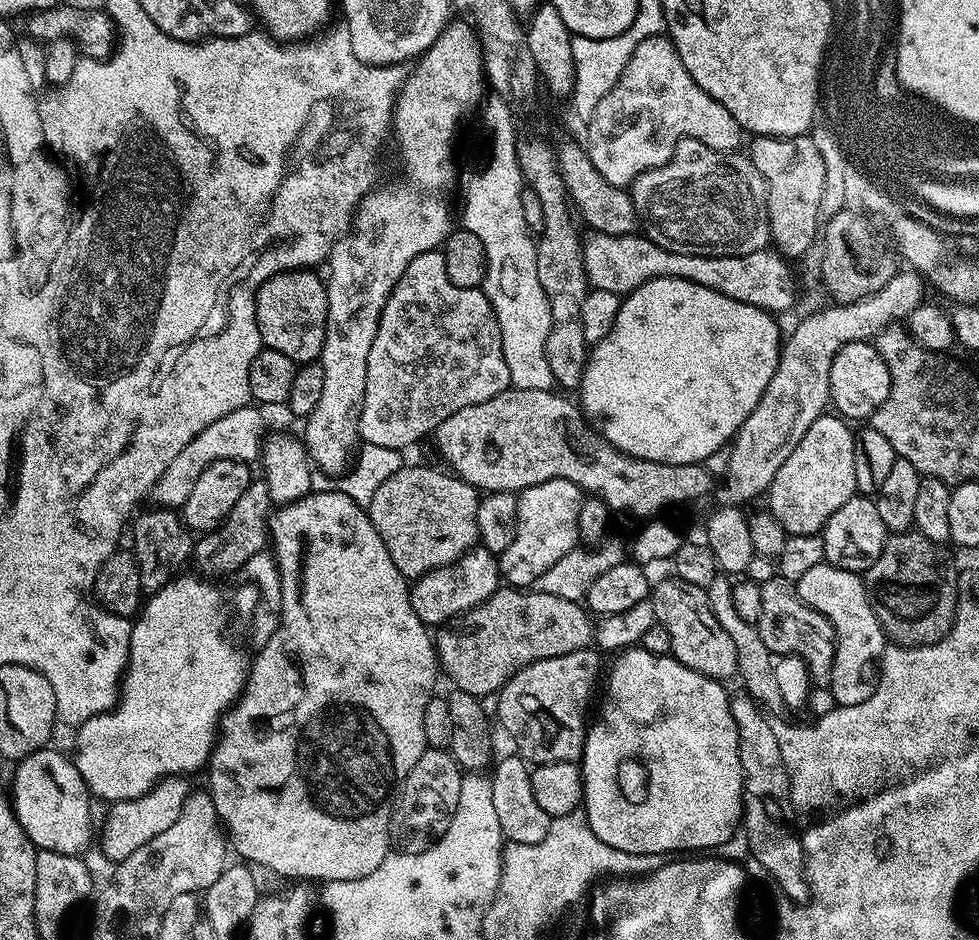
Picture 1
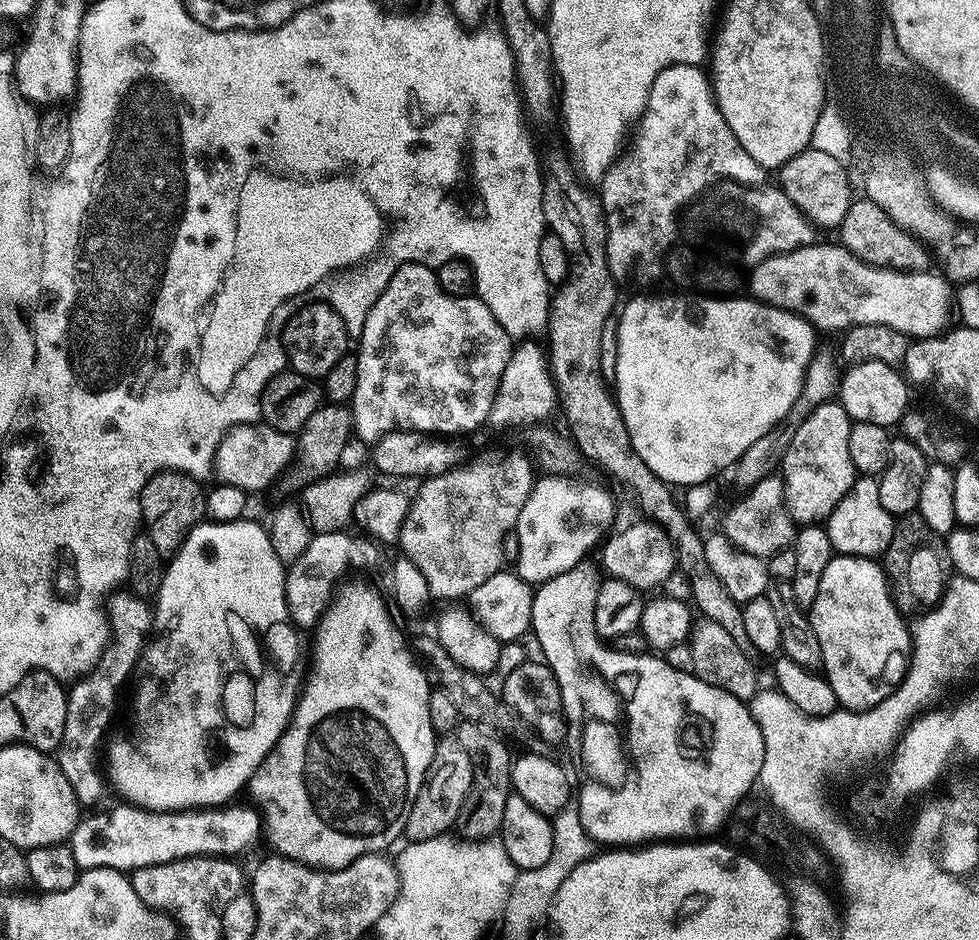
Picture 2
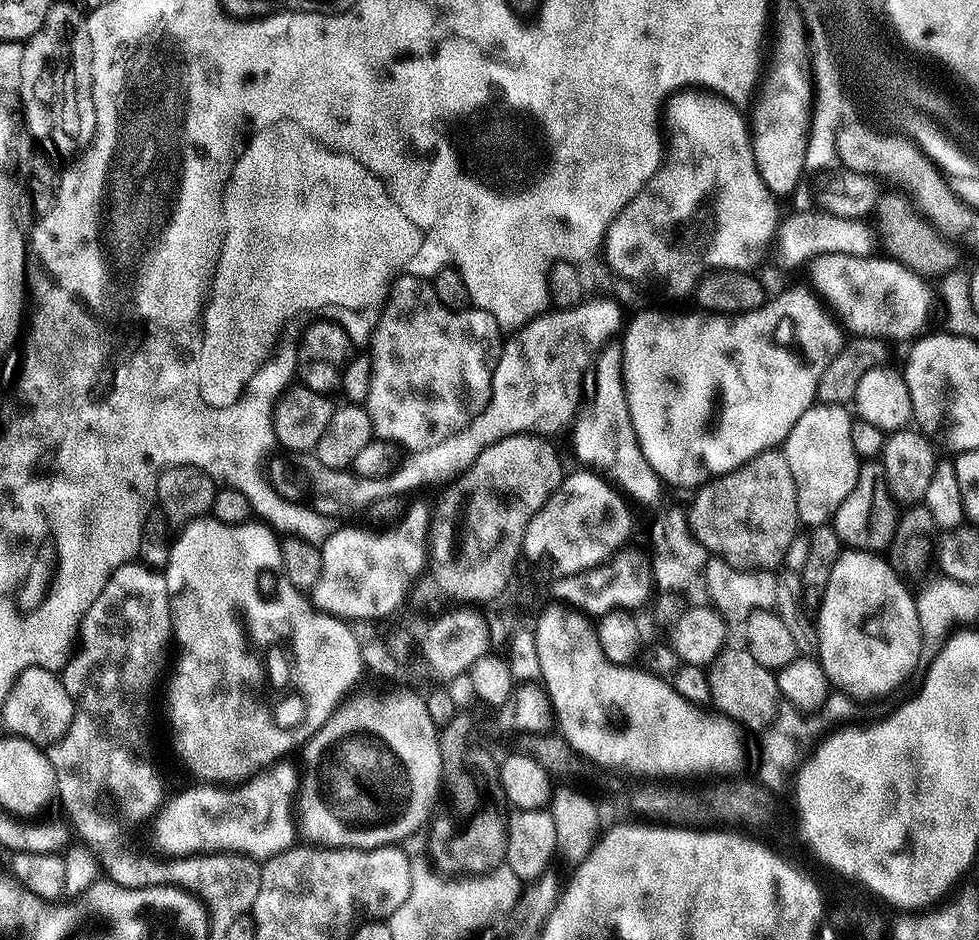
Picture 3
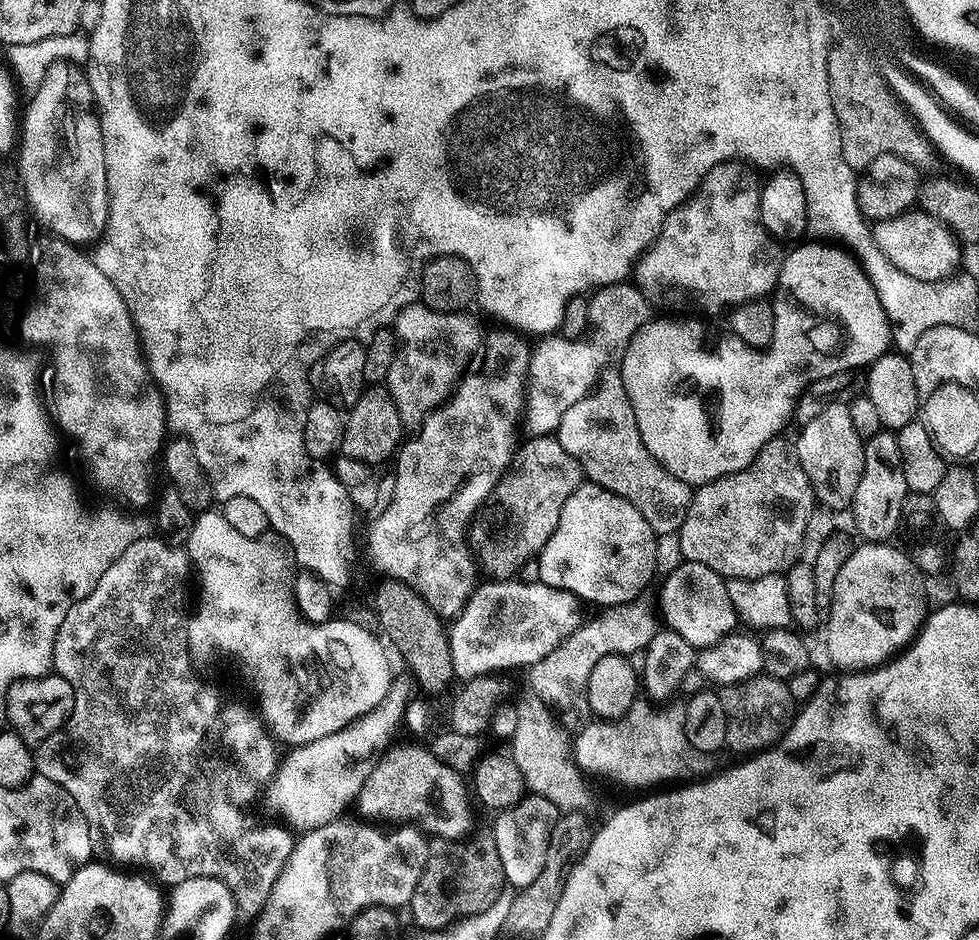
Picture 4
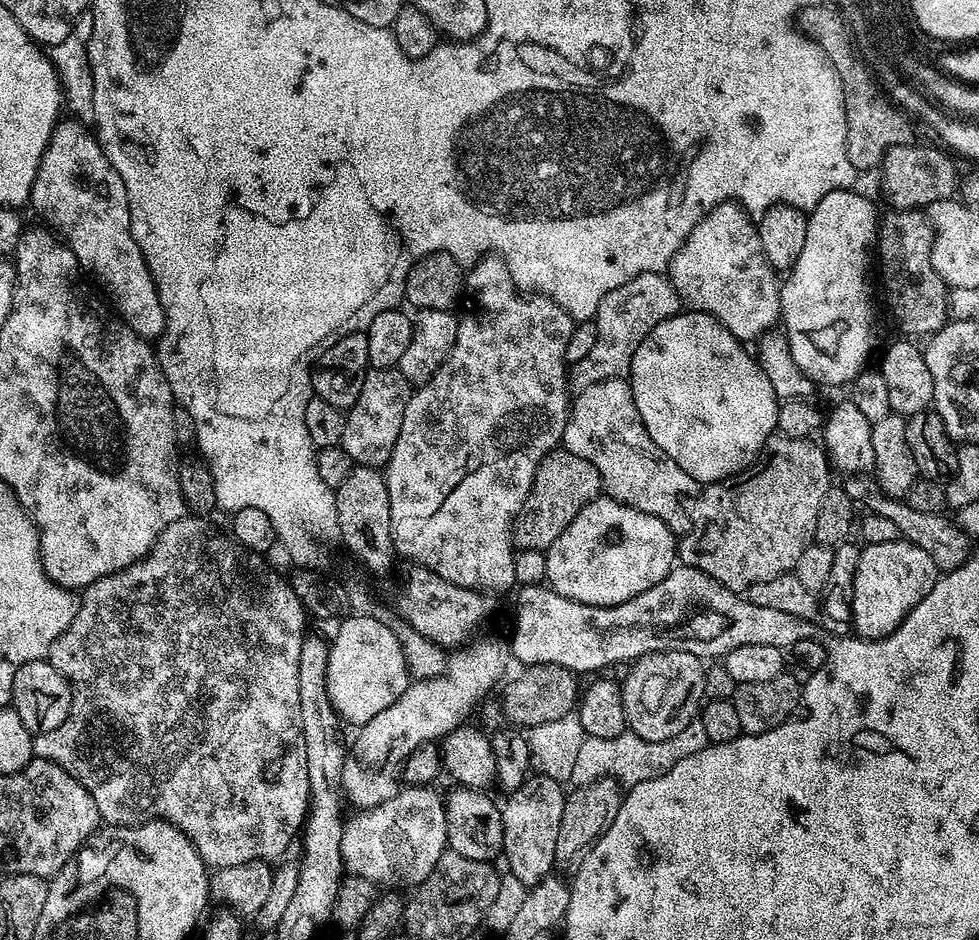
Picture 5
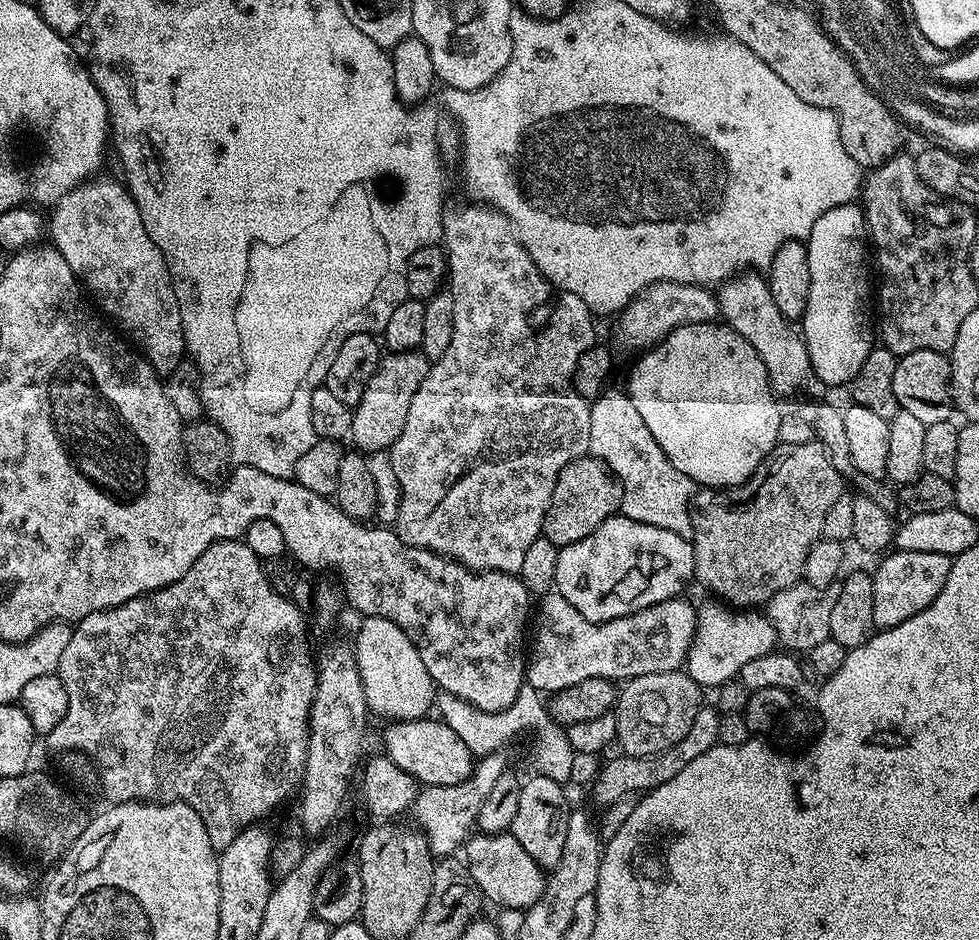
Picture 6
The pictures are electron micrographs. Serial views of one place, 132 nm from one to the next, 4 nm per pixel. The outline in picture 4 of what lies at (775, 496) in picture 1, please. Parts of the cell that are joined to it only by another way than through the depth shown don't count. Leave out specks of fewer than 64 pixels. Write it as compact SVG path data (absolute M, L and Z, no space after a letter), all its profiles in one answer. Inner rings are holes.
M837 402L826 406L822 414L809 416L803 421L801 428L804 429L800 437L795 437L794 443L798 462L802 462L802 470L806 470L806 478L810 480L813 497L828 510L851 509L854 490L858 490L858 478L862 478L864 441L850 422L847 403Z

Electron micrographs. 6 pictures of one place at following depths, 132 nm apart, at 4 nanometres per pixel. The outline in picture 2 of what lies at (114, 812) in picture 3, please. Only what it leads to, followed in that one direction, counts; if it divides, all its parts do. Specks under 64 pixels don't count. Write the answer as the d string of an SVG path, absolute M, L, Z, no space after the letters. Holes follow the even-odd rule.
M117 591L107 603L106 611L110 623L109 644L103 658L91 674L79 679L74 688L67 689L65 732L58 749L60 769L66 774L76 799L84 806L94 803L104 792L95 770L92 769L92 762L96 758L96 746L112 720L112 707L120 696L120 687L127 678L129 681L154 628L154 612L149 601L131 591Z

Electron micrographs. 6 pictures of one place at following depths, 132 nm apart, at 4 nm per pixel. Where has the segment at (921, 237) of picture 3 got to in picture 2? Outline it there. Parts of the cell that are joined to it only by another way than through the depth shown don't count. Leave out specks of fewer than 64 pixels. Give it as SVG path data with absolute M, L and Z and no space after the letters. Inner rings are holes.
M856 198L846 210L846 218L842 218L838 229L839 243L850 254L863 264L872 264L875 268L893 268L896 272L927 272L930 268L930 254L919 240L913 239L908 232L902 230L895 222L869 198Z

